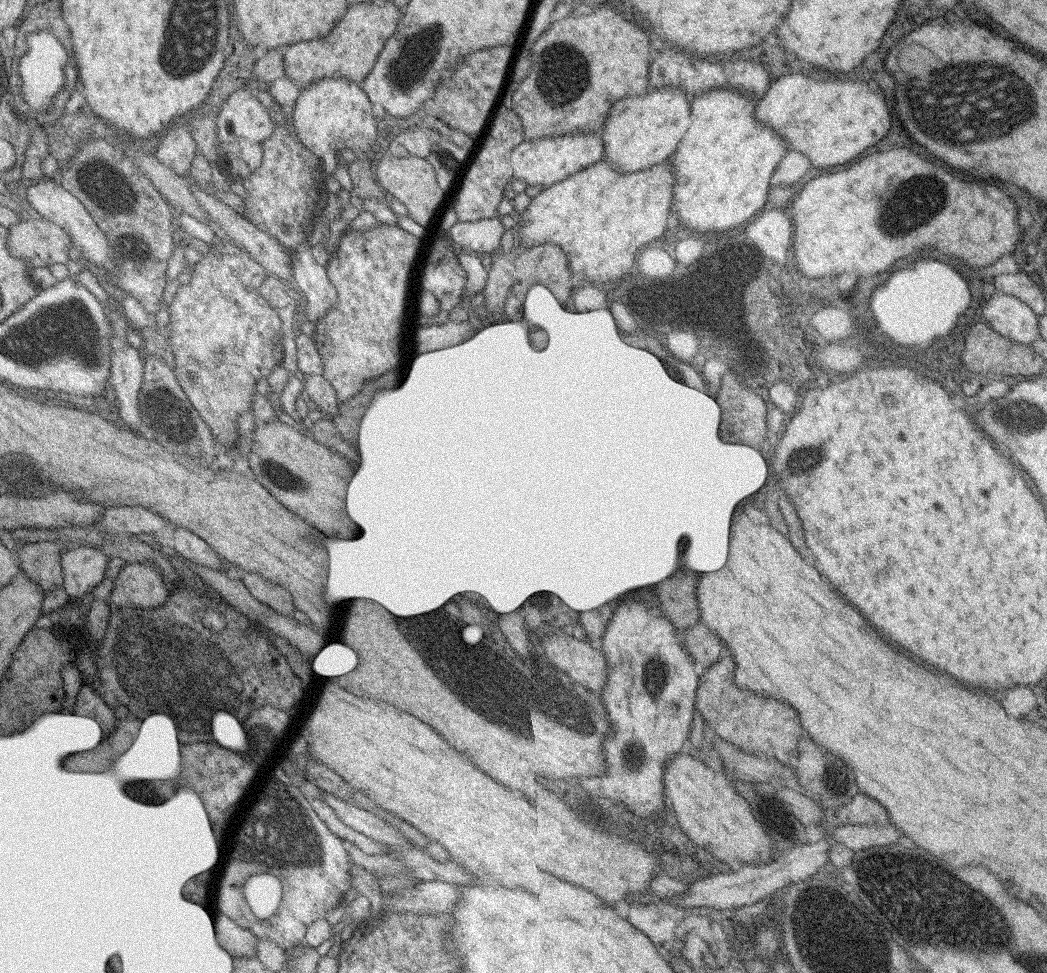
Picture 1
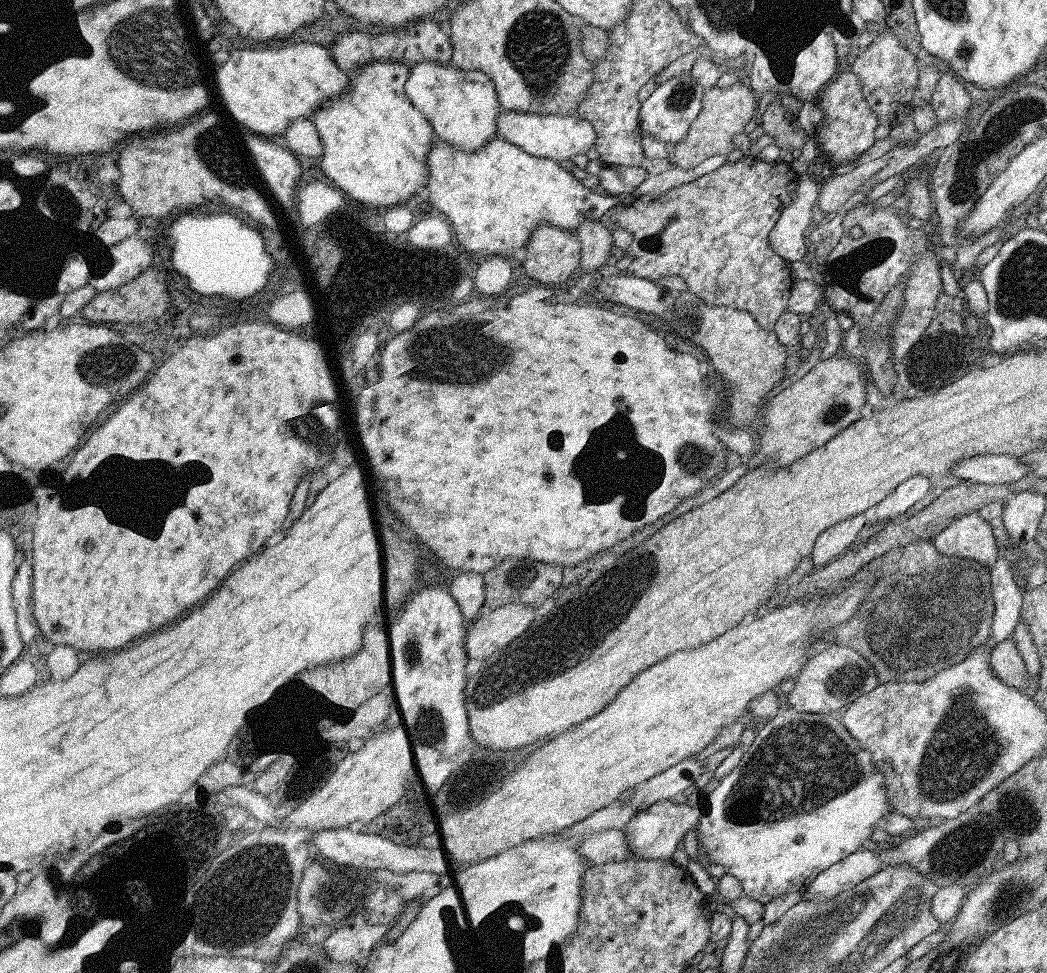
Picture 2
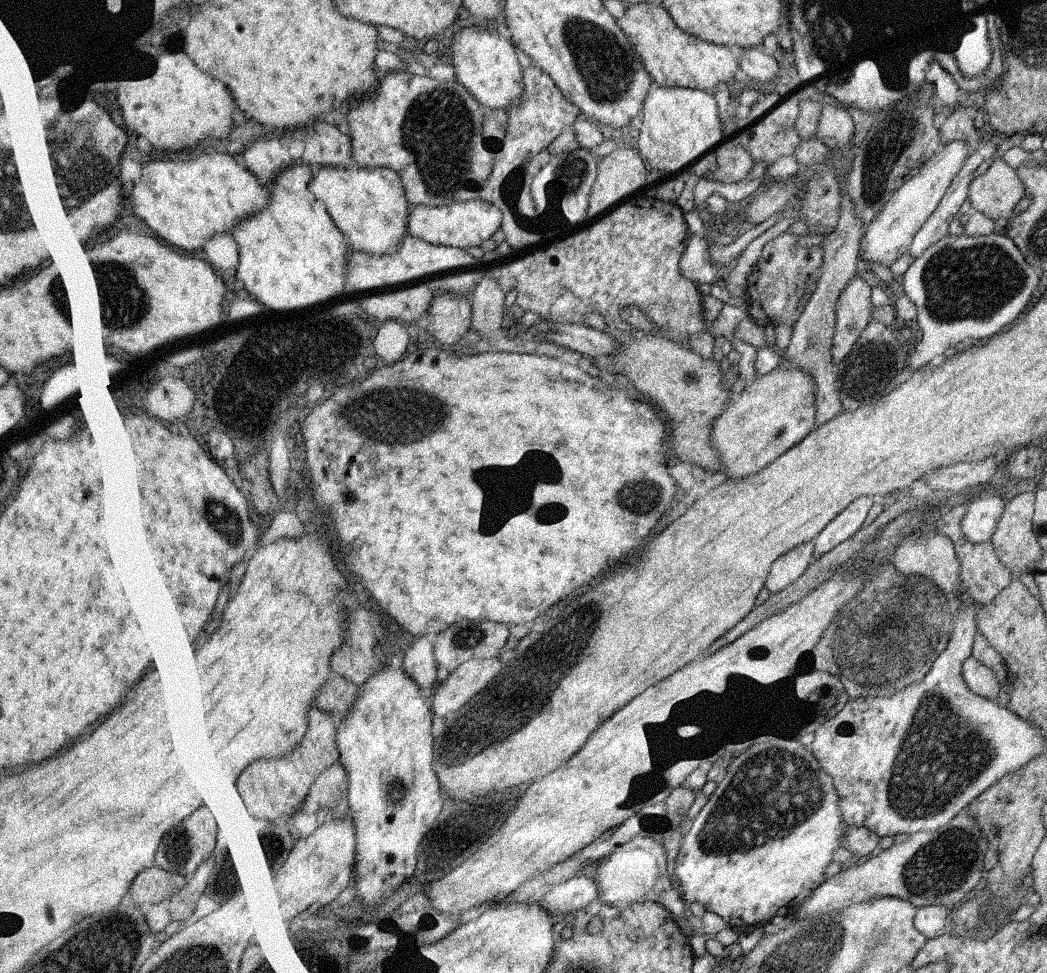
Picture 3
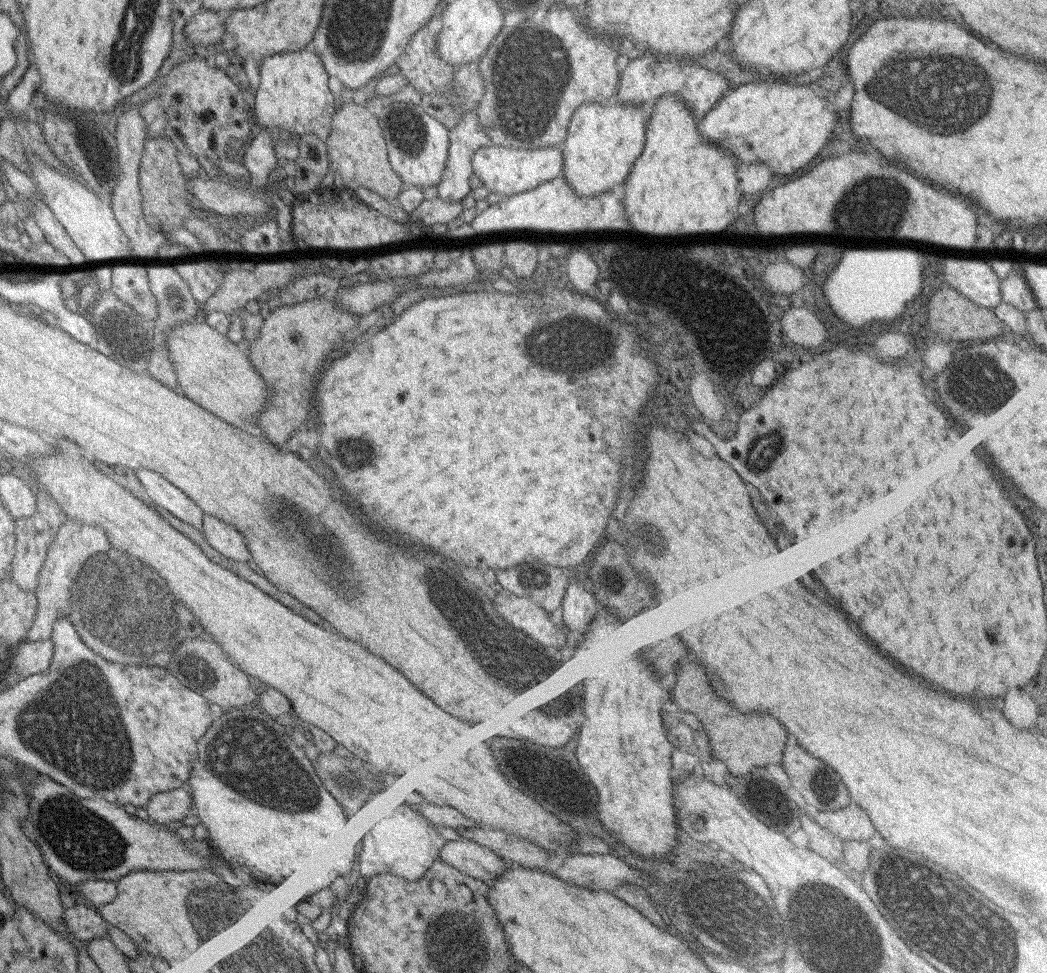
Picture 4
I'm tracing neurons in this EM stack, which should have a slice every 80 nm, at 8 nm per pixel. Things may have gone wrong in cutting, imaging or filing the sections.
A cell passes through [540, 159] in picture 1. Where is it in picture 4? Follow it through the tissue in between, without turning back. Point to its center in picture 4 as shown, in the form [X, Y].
[503, 171]

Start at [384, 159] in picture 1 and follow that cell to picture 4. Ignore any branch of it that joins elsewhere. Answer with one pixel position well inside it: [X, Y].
[358, 155]

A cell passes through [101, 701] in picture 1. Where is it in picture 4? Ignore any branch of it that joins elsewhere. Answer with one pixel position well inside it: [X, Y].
[32, 658]

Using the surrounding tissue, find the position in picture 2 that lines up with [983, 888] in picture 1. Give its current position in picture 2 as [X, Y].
[102, 841]

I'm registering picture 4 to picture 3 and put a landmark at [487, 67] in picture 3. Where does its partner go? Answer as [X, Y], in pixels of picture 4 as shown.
[482, 8]

